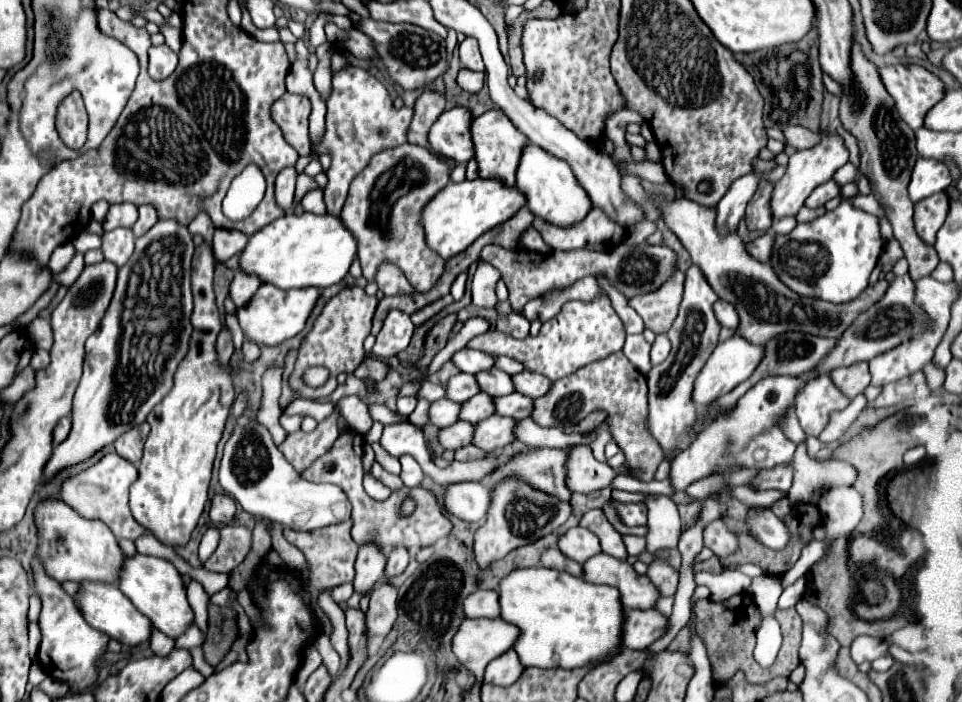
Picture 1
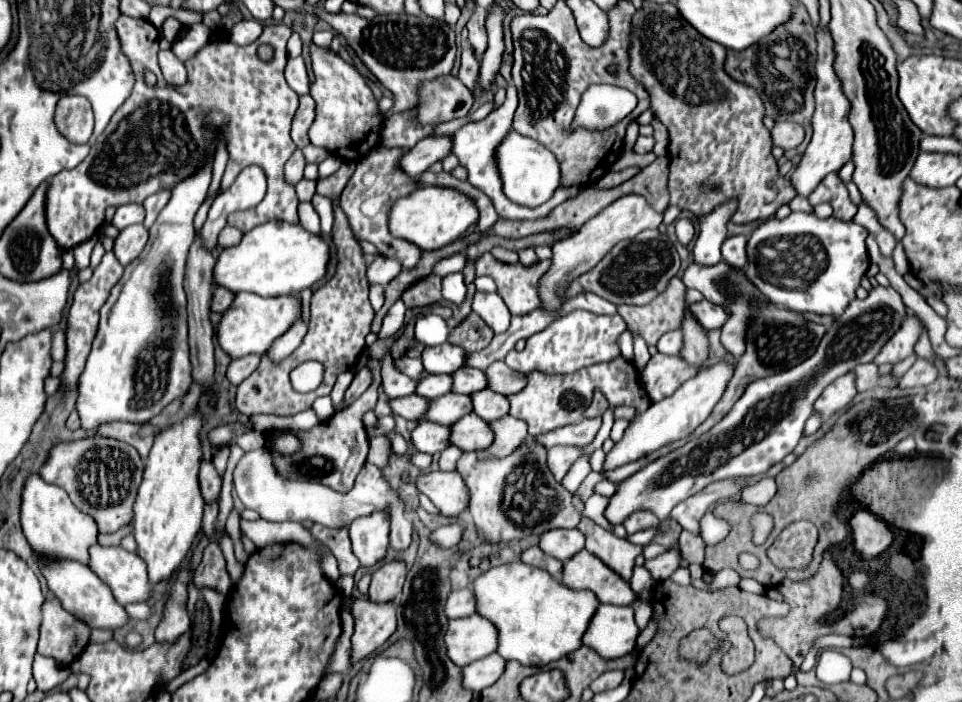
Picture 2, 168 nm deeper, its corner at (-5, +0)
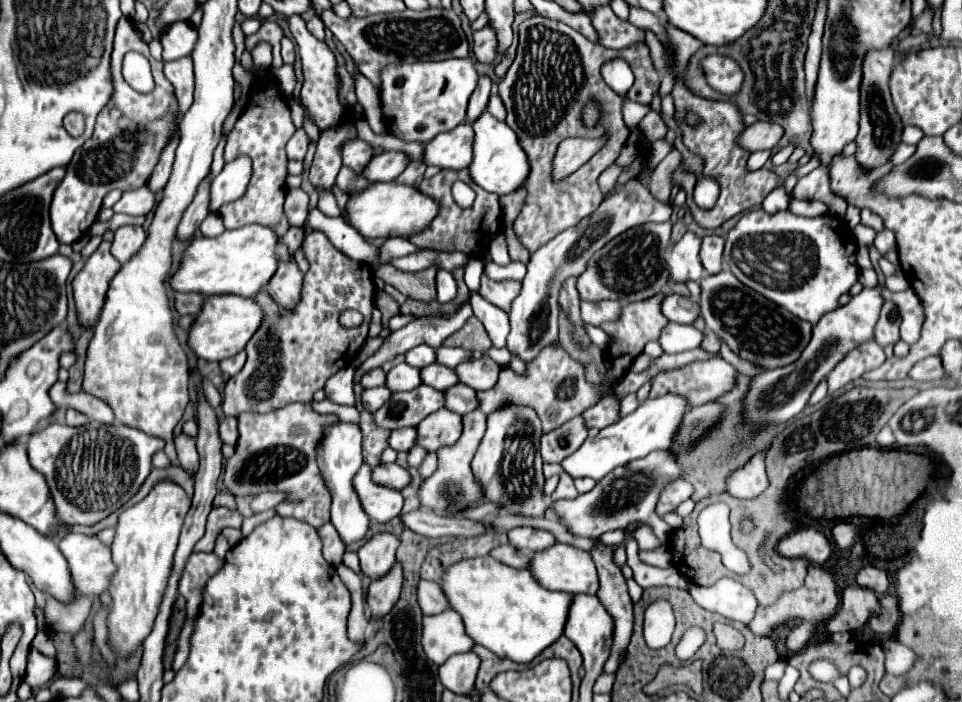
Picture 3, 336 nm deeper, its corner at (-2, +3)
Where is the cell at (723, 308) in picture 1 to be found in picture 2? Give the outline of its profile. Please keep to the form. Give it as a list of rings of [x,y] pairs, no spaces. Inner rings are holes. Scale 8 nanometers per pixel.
[[[702,299],[700,303],[688,305],[688,311],[704,329],[720,329],[724,325],[724,321],[728,319],[728,315],[724,313],[724,309],[720,305],[714,305],[706,299]]]

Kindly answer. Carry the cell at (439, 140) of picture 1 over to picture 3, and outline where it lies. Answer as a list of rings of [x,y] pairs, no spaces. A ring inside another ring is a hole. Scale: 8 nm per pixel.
[[[381,152],[367,164],[363,176],[369,182],[391,182],[407,168],[407,164],[409,156],[403,152]]]

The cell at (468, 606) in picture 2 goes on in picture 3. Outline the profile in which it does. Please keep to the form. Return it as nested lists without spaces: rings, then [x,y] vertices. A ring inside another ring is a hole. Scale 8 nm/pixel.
[[[421,580],[417,586],[417,596],[419,596],[419,604],[421,610],[429,616],[445,612],[447,608],[451,608],[449,600],[445,598],[443,588],[437,582],[429,582],[429,580]]]

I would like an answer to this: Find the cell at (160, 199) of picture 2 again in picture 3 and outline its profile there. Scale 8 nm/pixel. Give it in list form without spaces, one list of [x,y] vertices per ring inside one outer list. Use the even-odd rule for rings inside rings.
[[[173,136],[173,144],[169,144],[169,148],[165,148],[165,152],[161,154],[161,160],[153,172],[153,176],[149,178],[147,186],[153,194],[157,194],[159,190],[165,188],[167,180],[169,180],[169,174],[171,174],[171,164],[173,164],[173,158],[175,158],[175,148],[177,148],[177,140],[179,136]]]

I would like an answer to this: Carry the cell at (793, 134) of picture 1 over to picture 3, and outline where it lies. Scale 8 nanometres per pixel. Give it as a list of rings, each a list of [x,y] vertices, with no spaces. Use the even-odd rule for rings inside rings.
[[[755,122],[755,124],[745,128],[745,132],[741,134],[739,144],[743,148],[749,148],[751,152],[765,150],[765,148],[771,150],[771,148],[775,148],[779,144],[783,134],[785,134],[785,130],[779,124],[773,124],[773,122]]]

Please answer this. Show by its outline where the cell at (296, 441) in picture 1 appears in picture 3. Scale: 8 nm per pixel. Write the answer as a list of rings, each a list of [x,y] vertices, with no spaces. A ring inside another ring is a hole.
[[[465,302],[465,304],[459,308],[459,312],[455,312],[455,314],[445,314],[445,316],[419,316],[419,318],[413,318],[407,326],[403,326],[403,328],[399,328],[399,330],[395,330],[395,332],[389,332],[389,336],[383,340],[381,348],[379,348],[375,354],[371,354],[371,356],[361,364],[361,368],[355,370],[353,384],[359,384],[361,378],[363,378],[371,368],[381,368],[385,362],[393,362],[395,356],[403,356],[407,350],[415,348],[417,344],[429,344],[429,346],[433,346],[433,348],[439,348],[441,342],[443,342],[447,336],[451,336],[453,332],[457,332],[457,330],[467,322],[467,318],[469,318],[471,314],[473,314],[473,312],[471,312],[471,308],[469,308],[469,302]]]

